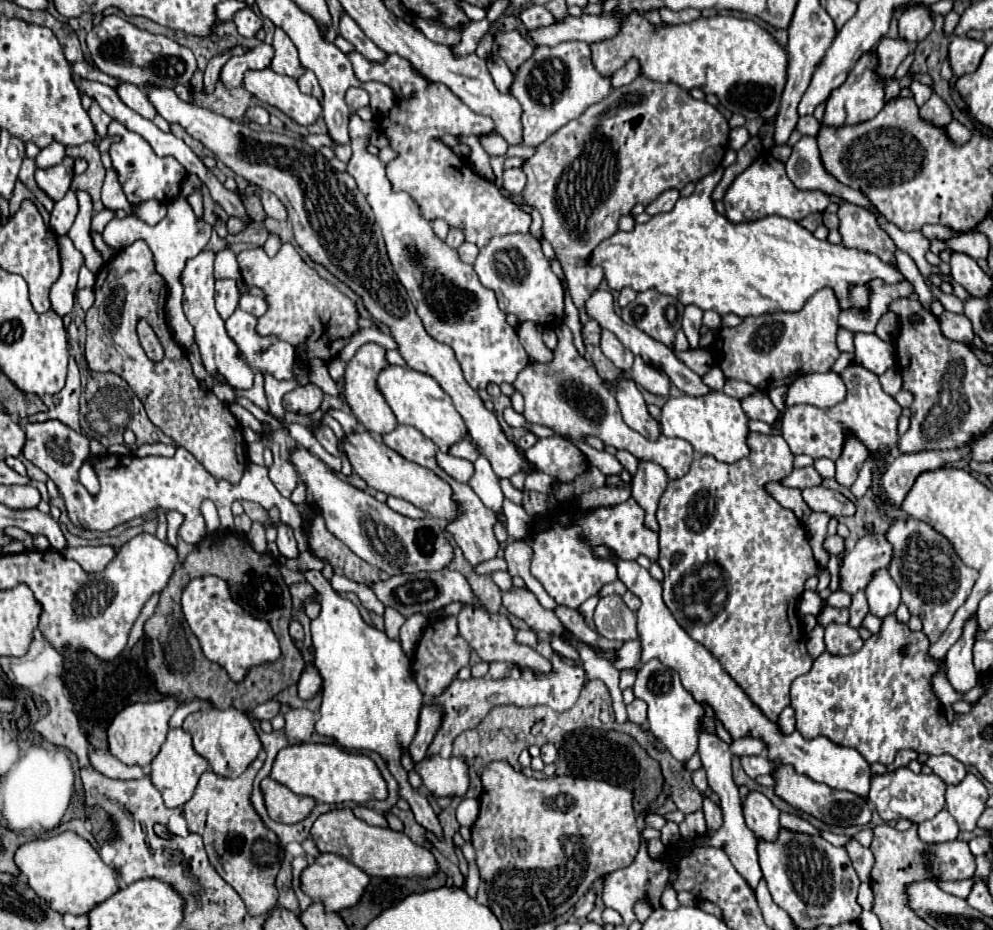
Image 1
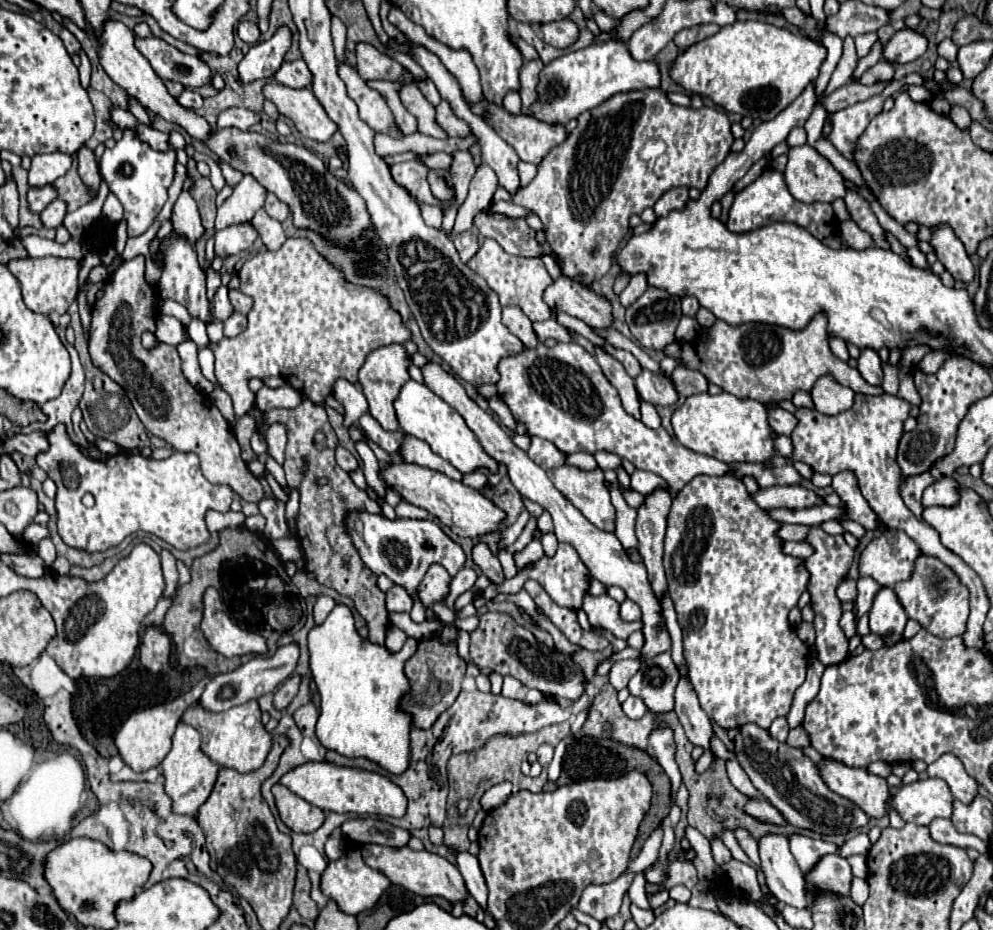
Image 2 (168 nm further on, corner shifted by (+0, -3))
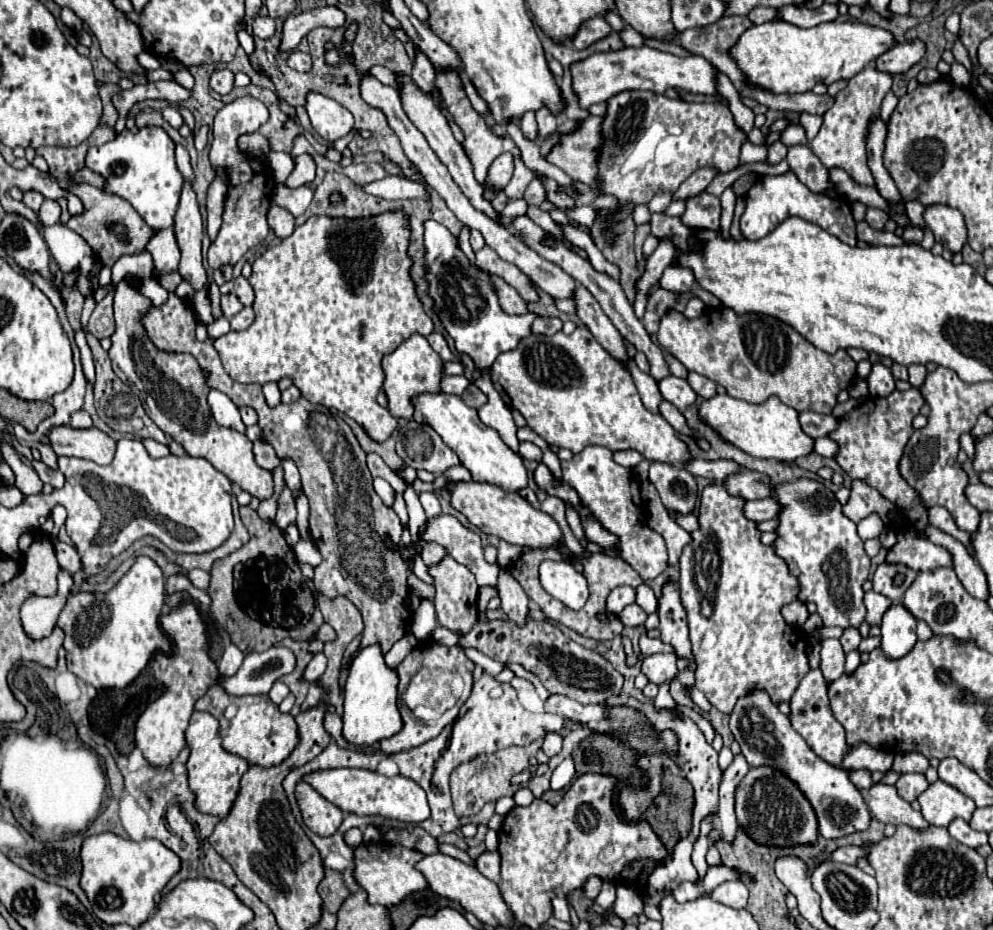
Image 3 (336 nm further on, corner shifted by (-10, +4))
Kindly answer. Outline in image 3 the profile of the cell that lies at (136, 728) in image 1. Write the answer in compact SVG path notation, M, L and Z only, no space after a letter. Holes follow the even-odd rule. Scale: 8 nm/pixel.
M185 601L171 613L163 615L161 627L173 641L171 655L157 653L153 659L153 673L163 683L165 691L141 713L135 725L135 745L153 767L169 767L177 759L185 747L185 731L195 709L195 701L219 681L217 665L209 657L209 623L195 601Z

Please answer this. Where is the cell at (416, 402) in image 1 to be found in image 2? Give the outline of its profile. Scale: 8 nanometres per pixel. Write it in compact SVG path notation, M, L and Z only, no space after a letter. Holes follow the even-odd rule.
M415 380L405 382L405 386L401 388L401 392L399 392L399 396L397 396L393 406L395 406L395 412L397 412L399 426L401 426L401 430L405 434L411 434L411 436L417 436L417 438L425 440L435 454L439 454L441 458L451 462L463 474L469 474L469 472L473 472L479 466L487 466L493 472L497 470L497 462L483 452L479 440L469 430L469 426L465 424L461 414L457 410L453 410L435 392L431 392L425 384L415 382Z

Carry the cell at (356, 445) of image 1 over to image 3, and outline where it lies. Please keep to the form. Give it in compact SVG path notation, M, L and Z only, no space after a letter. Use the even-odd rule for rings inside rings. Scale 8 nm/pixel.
M469 481L451 485L451 503L483 533L505 539L507 543L531 549L557 549L559 545L563 545L563 533L557 521L551 515L529 505L519 493L507 493L501 487L489 483Z

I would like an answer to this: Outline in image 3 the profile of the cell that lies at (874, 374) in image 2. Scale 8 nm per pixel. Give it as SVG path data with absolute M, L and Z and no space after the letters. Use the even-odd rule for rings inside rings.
M881 363L873 365L867 385L869 385L871 397L887 397L887 395L891 395L891 391L895 391L895 379L893 379L891 371Z

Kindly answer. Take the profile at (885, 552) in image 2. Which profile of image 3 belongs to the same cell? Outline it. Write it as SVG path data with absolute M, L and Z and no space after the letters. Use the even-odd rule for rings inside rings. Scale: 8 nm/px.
M907 529L897 533L897 543L887 553L889 563L903 563L915 571L929 571L939 567L953 567L951 553L931 543L929 539L919 539L915 529Z

